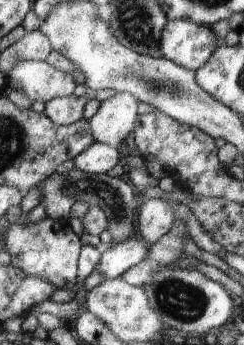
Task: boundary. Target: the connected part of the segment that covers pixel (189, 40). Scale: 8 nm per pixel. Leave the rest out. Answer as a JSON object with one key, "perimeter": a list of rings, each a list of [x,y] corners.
{"perimeter":[[[189,19],[169,20],[161,36],[162,57],[195,73],[218,49],[211,26],[198,25]]]}

